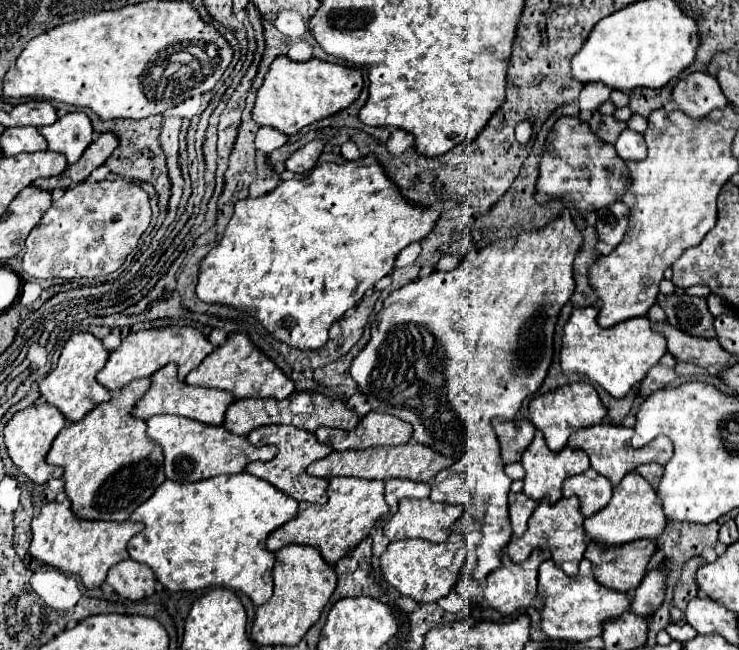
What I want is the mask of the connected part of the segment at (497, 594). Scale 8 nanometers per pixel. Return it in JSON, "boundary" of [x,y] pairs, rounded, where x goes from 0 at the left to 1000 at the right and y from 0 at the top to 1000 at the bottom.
{"boundary":[[[733,843],[723,846],[714,855],[714,862],[709,862],[704,868],[698,868],[687,855],[682,855],[679,858],[679,871],[671,874],[668,880],[663,880],[655,898],[647,898],[641,889],[620,889],[617,908],[628,920],[631,929],[636,929],[644,920],[652,920],[658,932],[671,935],[679,945],[693,945],[693,942],[698,942],[704,935],[714,935],[714,932],[732,937],[735,934],[735,925],[728,909],[728,871],[731,871],[733,862],[742,862],[742,858],[744,858],[744,849],[742,846],[733,846]]]}

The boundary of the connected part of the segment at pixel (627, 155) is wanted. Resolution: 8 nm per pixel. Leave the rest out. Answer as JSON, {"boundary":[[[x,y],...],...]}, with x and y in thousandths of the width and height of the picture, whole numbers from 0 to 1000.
{"boundary":[[[847,197],[839,212],[834,215],[834,234],[842,246],[869,246],[874,243],[874,222],[871,222],[871,209]]]}

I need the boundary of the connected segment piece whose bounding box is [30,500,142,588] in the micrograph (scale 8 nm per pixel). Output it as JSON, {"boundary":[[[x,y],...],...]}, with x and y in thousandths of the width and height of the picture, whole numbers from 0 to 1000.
{"boundary":[[[68,772],[54,782],[54,788],[43,800],[43,837],[41,837],[41,855],[78,874],[92,883],[106,883],[116,905],[135,905],[135,898],[143,892],[146,877],[173,858],[171,837],[173,831],[192,815],[192,803],[122,803],[100,797],[100,788],[95,785],[95,772]]]}

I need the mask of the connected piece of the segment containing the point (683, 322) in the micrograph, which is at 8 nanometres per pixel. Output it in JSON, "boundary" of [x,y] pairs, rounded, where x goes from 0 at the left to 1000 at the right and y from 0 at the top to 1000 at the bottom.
{"boundary":[[[907,452],[907,455],[890,455],[888,465],[890,471],[896,471],[896,477],[904,486],[904,495],[912,505],[947,520],[969,520],[966,489],[958,477],[955,458]]]}

